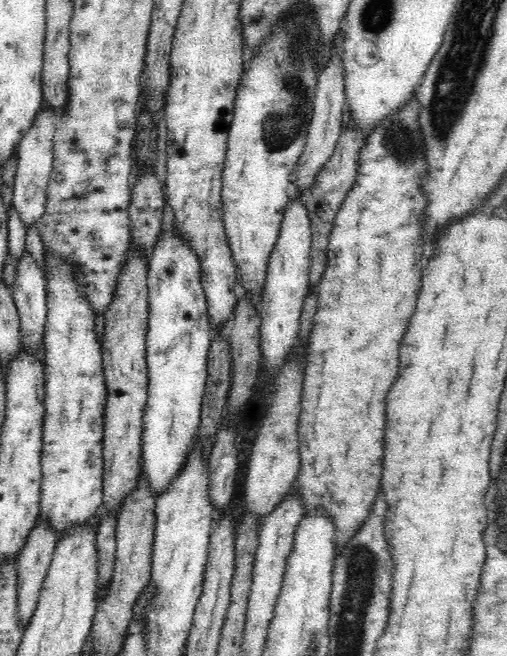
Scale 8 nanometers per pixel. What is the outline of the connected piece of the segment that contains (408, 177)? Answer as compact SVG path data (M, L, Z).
M417 93L408 100L408 104L400 107L402 107L400 114L392 115L389 121L376 126L374 132L368 134L368 140L364 142L362 150L358 150L356 184L344 199L330 232L328 254L326 254L326 270L320 284L318 284L317 310L306 349L308 355L301 390L301 413L299 414L299 457L301 464L297 474L297 494L300 495L300 502L303 505L302 513L323 509L324 513L327 513L327 516L331 519L333 529L336 530L333 537L336 557L339 557L344 546L347 546L352 538L356 538L357 531L363 530L364 524L368 522L366 518L370 514L370 508L381 493L381 474L382 467L384 467L384 426L387 423L386 394L388 394L388 390L390 390L390 386L396 378L398 354L400 354L398 350L400 350L402 338L408 330L410 316L414 314L414 308L416 308L423 269L428 266L427 259L433 254L432 247L425 243L423 224L421 224L421 214L427 205L426 197L420 190L420 182L426 176L424 174L426 172L426 160L424 160L424 150L422 150L422 133L419 125L421 104L418 102Z

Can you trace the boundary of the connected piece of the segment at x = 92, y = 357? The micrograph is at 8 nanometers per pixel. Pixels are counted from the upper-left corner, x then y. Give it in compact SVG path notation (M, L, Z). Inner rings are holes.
M49 259L47 261L48 270L46 270L46 326L44 326L44 357L42 358L45 369L45 397L43 402L44 414L41 424L41 470L42 482L40 492L40 517L48 522L52 527L52 534L56 534L56 541L60 540L61 535L75 527L84 527L88 520L92 520L98 514L99 506L103 505L103 478L104 478L104 459L103 459L103 412L105 410L105 400L107 399L107 388L103 375L103 362L101 362L101 344L94 331L93 309L89 306L88 300L83 300L83 290L79 288L77 282L71 280L69 268L60 267L56 261Z

